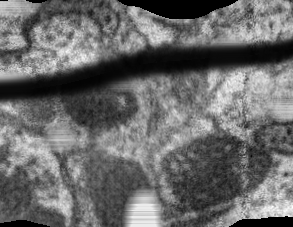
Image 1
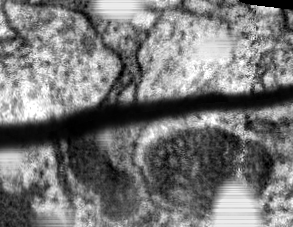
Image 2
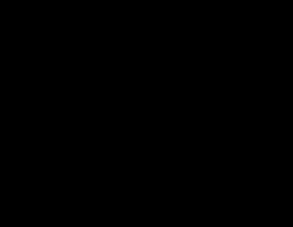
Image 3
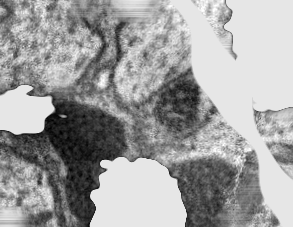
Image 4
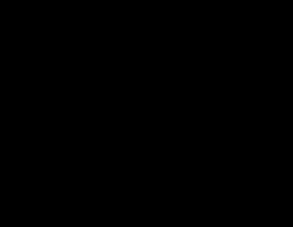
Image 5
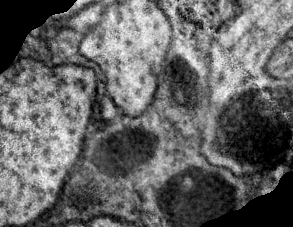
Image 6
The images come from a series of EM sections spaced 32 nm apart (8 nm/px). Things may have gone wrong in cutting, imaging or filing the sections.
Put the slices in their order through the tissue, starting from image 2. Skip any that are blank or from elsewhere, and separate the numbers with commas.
2, 4, 1, 6

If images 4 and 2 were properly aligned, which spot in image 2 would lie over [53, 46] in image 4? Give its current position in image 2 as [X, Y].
[72, 66]

